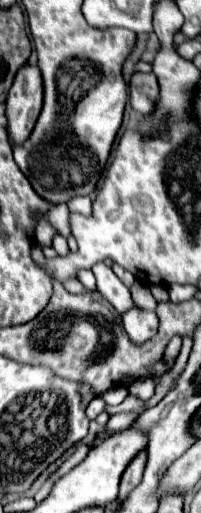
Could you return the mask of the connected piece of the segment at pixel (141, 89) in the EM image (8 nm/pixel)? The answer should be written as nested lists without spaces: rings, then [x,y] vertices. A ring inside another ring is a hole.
[[[134,72],[130,78],[130,104],[136,112],[148,114],[158,100],[158,82],[152,72]]]

